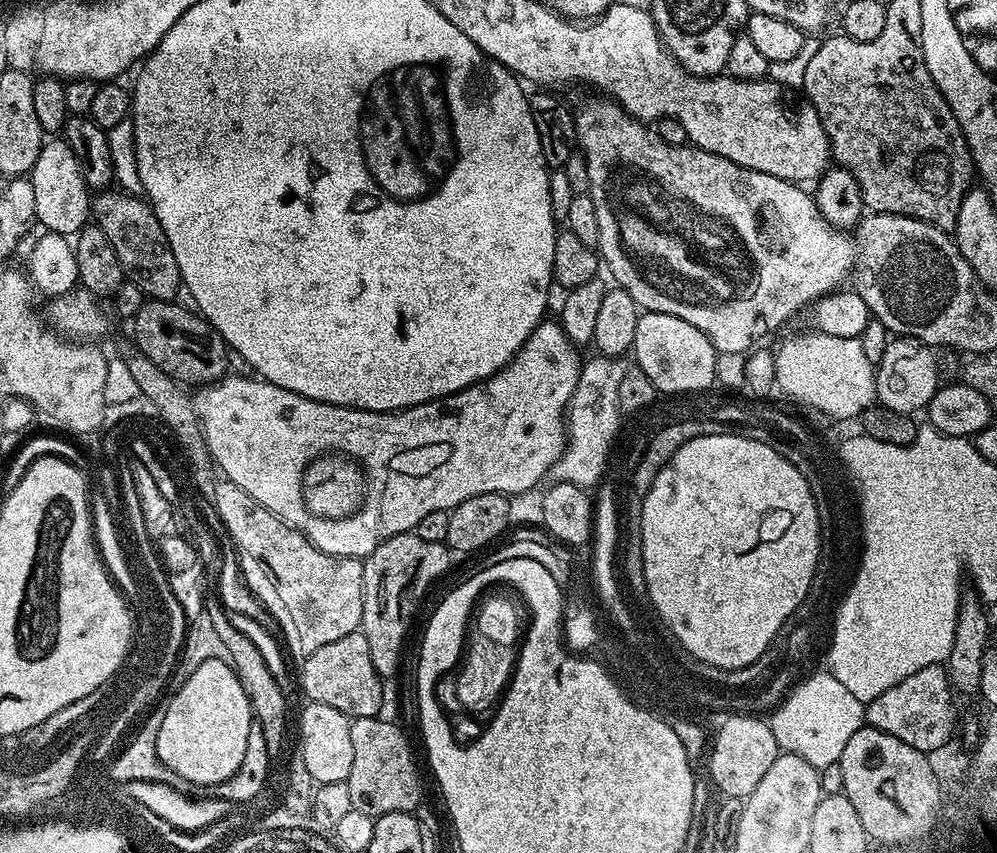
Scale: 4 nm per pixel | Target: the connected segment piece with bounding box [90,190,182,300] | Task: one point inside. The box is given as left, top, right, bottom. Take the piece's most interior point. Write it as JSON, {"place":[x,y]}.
{"place":[131,226]}

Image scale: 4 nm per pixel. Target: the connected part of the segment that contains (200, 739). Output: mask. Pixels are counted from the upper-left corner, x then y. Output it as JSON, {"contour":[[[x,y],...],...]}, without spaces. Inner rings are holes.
{"contour":[[[208,660],[200,666],[176,689],[176,697],[166,704],[166,718],[158,726],[156,753],[158,758],[181,781],[189,780],[192,784],[212,786],[219,775],[232,772],[232,767],[240,764],[242,742],[249,737],[250,724],[253,720],[251,702],[242,685],[235,677],[235,670],[225,661]]]}

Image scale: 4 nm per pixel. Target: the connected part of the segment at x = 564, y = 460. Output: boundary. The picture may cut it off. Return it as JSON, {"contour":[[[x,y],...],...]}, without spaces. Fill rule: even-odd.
{"contour":[[[592,354],[580,365],[578,386],[568,403],[566,413],[566,443],[564,452],[554,462],[551,479],[558,483],[574,483],[578,487],[591,489],[600,484],[608,455],[616,435],[622,432],[622,415],[618,406],[618,385],[622,382],[626,364],[614,356]]]}

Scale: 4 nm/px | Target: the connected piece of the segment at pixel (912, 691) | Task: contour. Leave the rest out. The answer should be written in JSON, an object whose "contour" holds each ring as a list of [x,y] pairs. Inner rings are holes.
{"contour":[[[943,667],[923,668],[918,670],[918,674],[910,674],[910,678],[902,678],[898,686],[890,686],[886,694],[878,694],[878,698],[867,701],[867,727],[894,734],[894,738],[906,742],[906,746],[914,746],[914,750],[919,752],[939,753],[951,741],[948,739],[956,728],[952,696],[954,689],[948,683],[948,673]]]}

